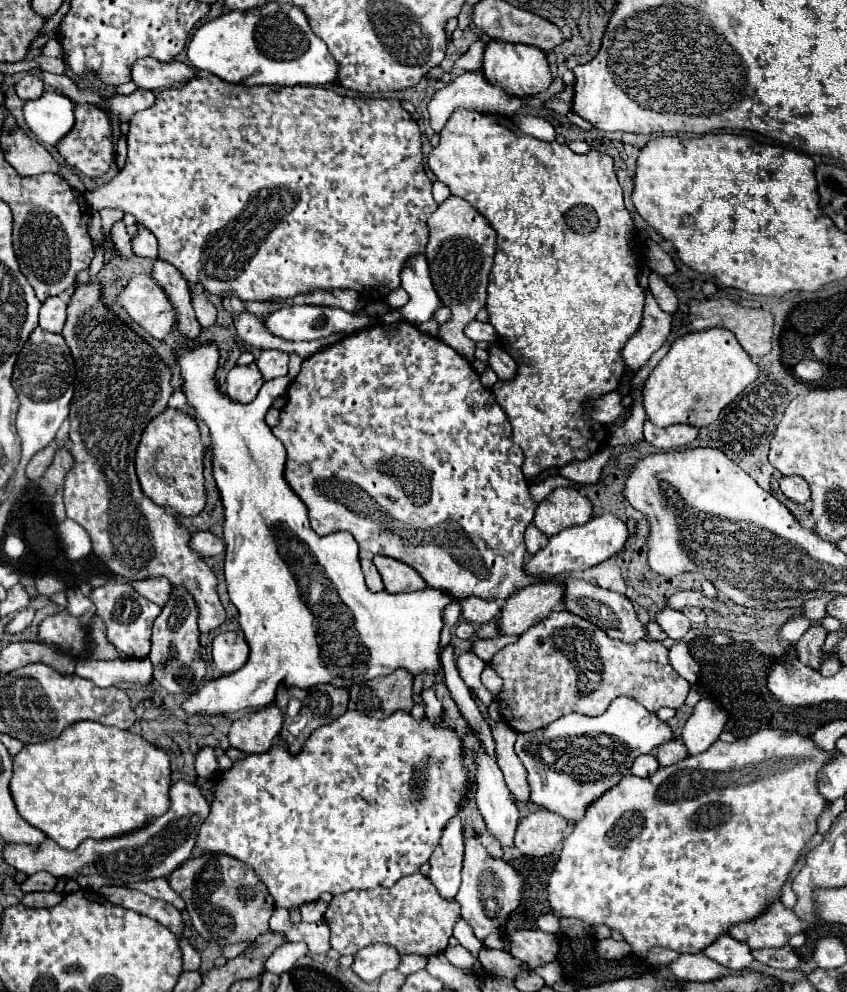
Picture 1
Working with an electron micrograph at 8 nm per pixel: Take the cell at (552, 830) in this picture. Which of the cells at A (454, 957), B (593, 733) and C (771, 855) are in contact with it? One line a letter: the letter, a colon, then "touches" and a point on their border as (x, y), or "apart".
A: apart
B: touches (559, 814)
C: touches (567, 834)

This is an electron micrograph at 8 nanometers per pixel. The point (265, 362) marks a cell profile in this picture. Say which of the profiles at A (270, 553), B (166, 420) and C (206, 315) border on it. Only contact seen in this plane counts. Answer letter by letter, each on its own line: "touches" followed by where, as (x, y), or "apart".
A: touches (274, 377)
B: apart
C: apart

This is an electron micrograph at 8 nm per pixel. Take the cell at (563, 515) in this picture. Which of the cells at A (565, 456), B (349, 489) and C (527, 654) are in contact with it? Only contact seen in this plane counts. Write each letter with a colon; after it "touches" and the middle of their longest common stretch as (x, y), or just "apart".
A: apart
B: touches (534, 512)
C: apart

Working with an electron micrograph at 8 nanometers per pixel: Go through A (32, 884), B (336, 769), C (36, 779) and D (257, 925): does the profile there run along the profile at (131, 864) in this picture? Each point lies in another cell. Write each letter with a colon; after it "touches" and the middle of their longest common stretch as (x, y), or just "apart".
A: touches (44, 871)
B: touches (200, 826)
C: touches (115, 836)
D: touches (179, 866)

